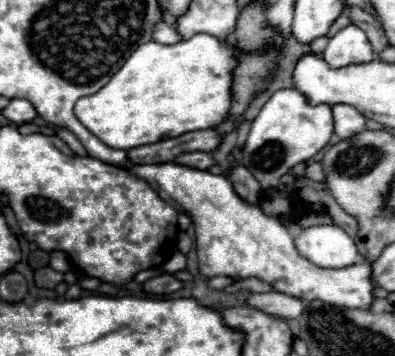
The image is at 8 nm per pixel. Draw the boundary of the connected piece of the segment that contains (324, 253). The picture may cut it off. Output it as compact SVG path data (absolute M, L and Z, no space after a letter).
M336 224L302 228L294 244L306 260L320 268L346 268L360 262L354 240Z

